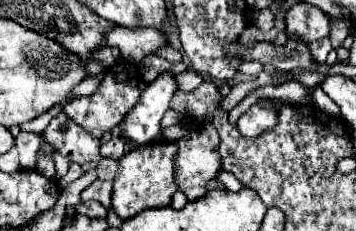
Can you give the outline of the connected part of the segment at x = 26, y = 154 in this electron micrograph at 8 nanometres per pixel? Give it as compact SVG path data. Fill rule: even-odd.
M22 131L16 137L16 147L18 147L18 157L20 157L20 165L24 169L34 169L36 167L36 153L42 145L42 137L38 133L30 133L30 131Z

